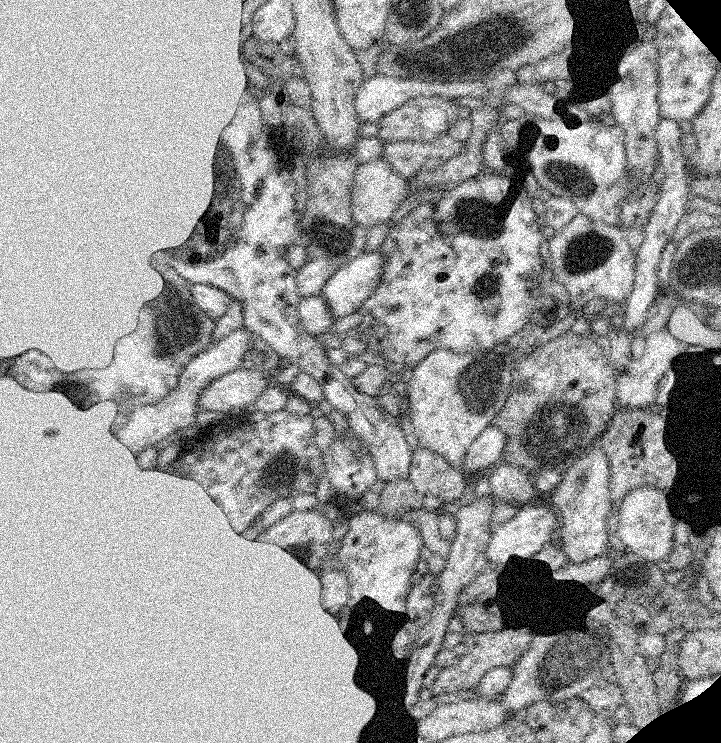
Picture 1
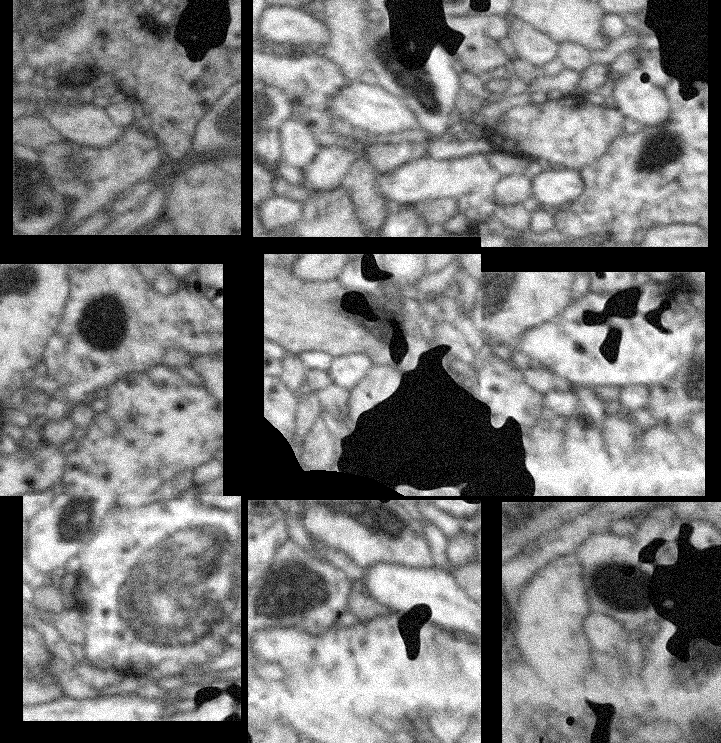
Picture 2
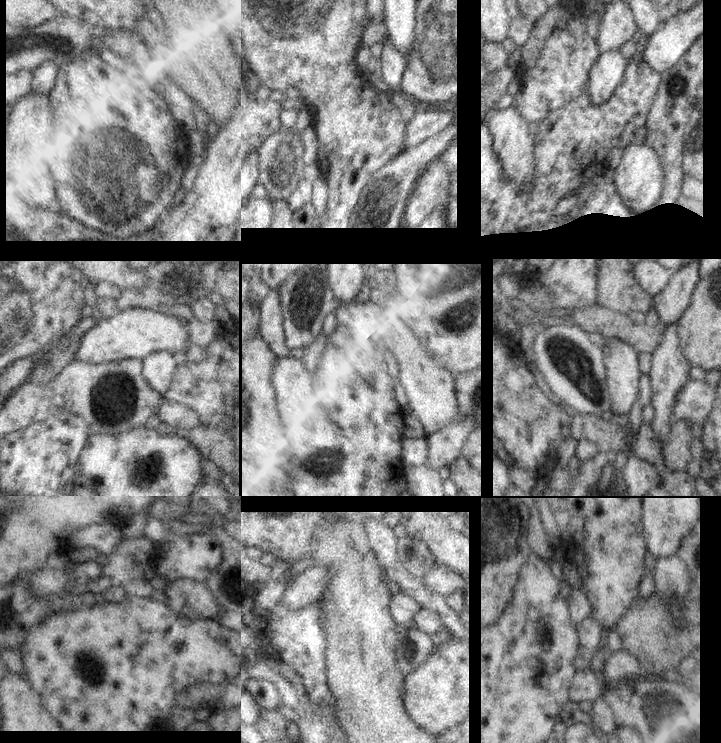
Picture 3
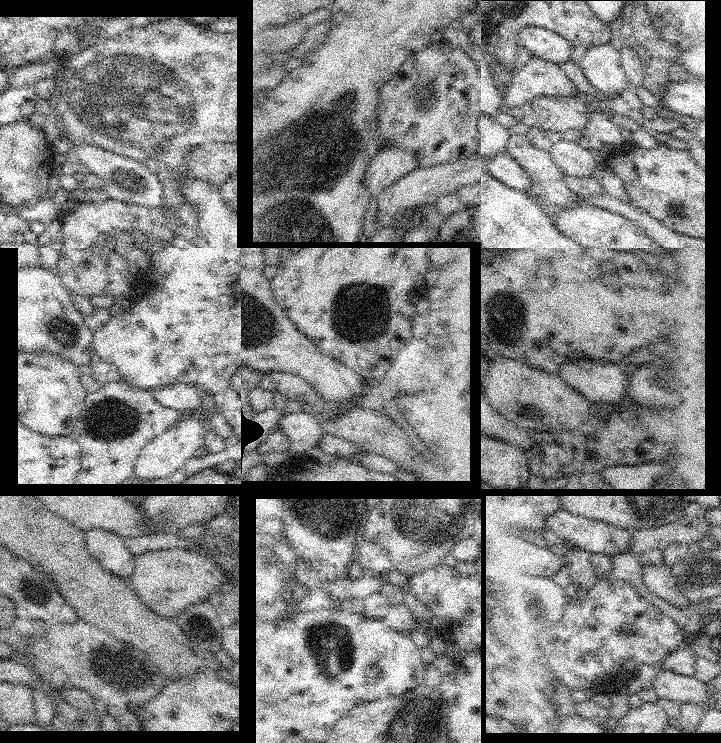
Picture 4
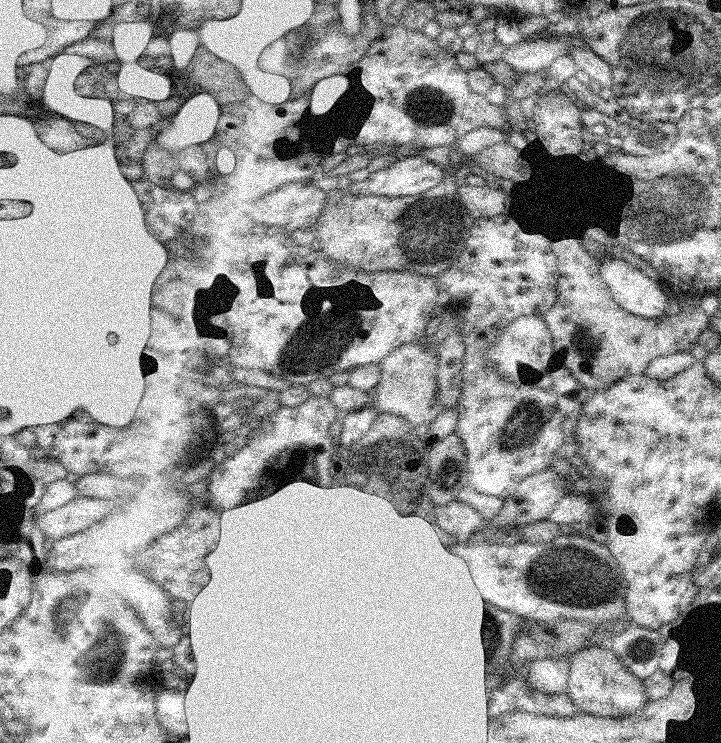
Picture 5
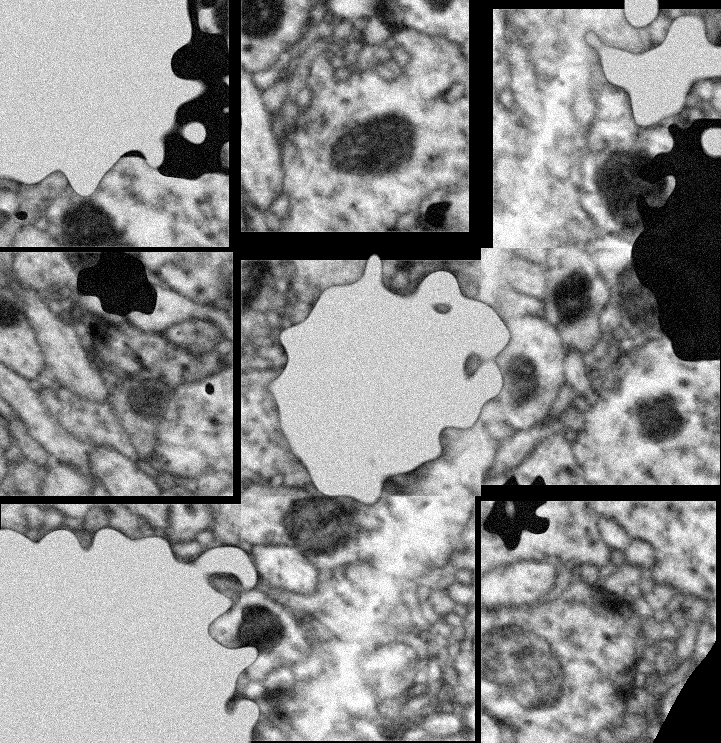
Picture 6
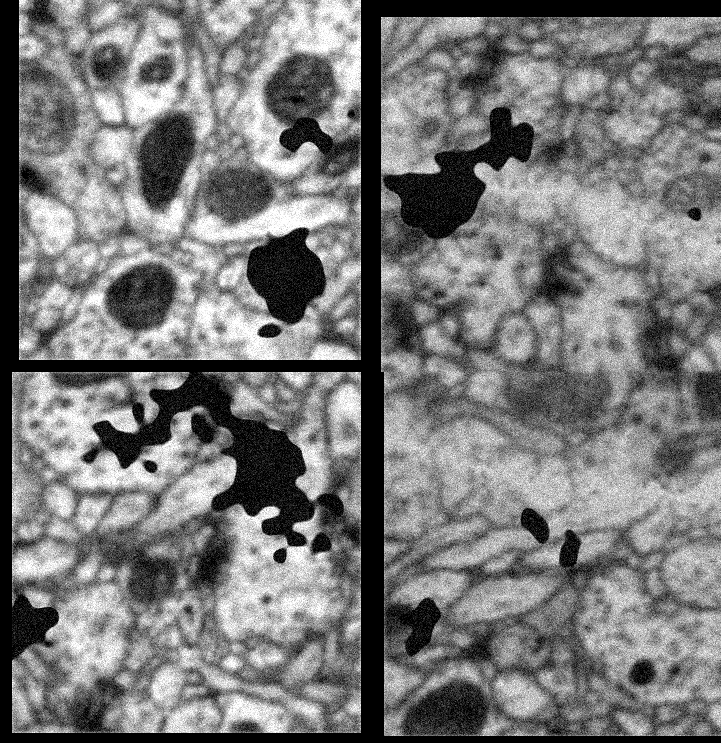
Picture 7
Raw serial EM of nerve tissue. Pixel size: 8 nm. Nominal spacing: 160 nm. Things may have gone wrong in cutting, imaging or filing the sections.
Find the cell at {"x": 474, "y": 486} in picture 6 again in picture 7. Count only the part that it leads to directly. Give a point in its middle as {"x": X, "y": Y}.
{"x": 516, "y": 341}

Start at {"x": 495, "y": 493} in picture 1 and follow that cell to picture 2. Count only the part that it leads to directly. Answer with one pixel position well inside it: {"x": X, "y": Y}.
{"x": 297, "y": 147}

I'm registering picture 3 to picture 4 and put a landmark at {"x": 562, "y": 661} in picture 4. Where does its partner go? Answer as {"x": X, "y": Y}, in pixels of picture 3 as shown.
{"x": 526, "y": 320}

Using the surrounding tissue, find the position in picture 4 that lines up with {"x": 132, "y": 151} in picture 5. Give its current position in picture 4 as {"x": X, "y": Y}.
{"x": 570, "y": 86}

